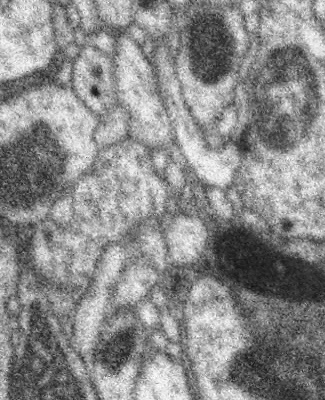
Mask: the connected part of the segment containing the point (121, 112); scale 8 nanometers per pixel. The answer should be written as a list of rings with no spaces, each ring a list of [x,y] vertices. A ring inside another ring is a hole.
[[[118,104],[114,105],[93,132],[93,141],[98,150],[116,146],[128,136],[128,113]]]

